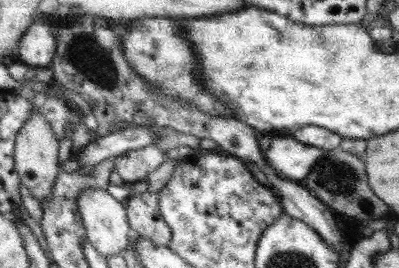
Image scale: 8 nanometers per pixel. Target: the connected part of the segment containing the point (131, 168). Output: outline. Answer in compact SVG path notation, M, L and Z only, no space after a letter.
M155 145L124 152L115 158L115 171L124 182L144 181L150 172L156 170L168 158Z

